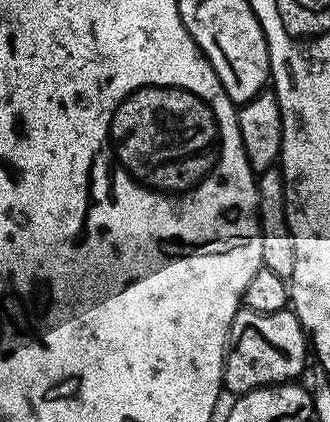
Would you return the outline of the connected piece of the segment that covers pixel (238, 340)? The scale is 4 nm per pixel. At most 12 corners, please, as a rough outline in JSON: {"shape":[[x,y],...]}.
{"shape":[[240,308],[224,390],[294,382],[309,338],[290,308]]}

